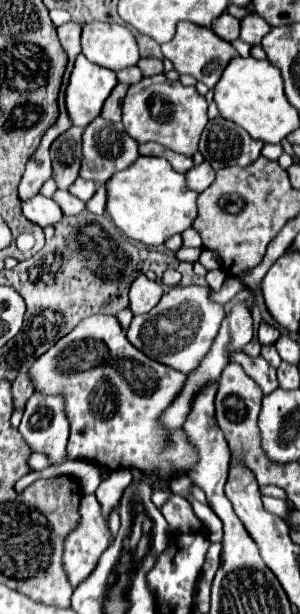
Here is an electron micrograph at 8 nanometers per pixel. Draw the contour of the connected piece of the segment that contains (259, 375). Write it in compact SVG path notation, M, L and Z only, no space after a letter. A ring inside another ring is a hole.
M241 352L241 356L237 356L235 362L241 362L241 366L245 368L245 372L261 386L261 390L265 394L271 394L277 388L275 370L263 358L253 358L253 356L247 356L245 352Z

